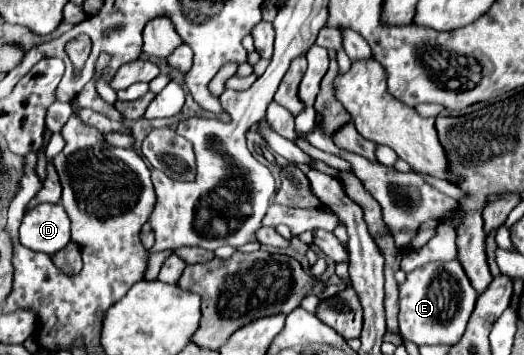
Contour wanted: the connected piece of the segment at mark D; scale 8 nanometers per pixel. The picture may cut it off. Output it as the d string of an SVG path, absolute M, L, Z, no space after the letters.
M41 203L25 213L19 227L19 241L31 251L55 255L69 241L69 217L61 205Z

